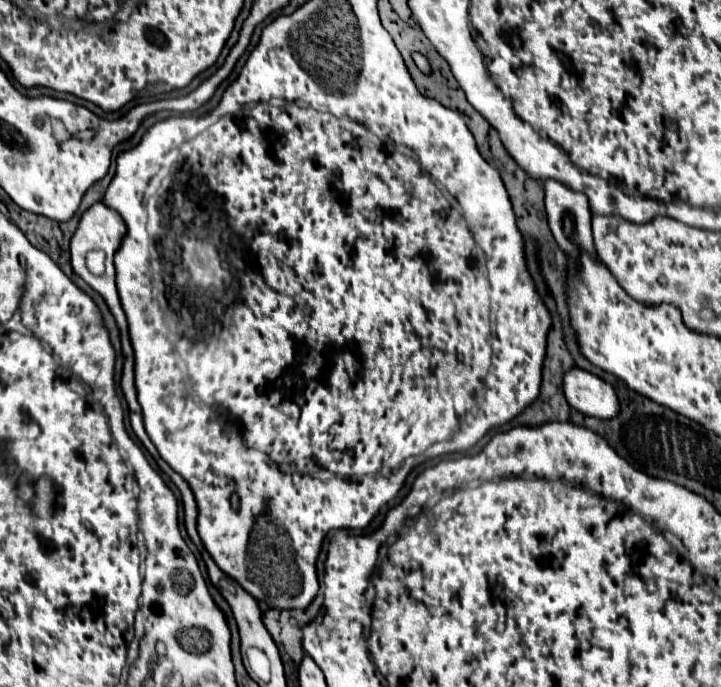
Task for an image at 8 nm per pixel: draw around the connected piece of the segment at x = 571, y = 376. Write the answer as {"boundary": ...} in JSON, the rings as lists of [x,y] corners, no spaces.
{"boundary":[[[579,367],[563,375],[563,393],[567,403],[583,415],[609,419],[617,415],[617,395],[609,383]]]}

